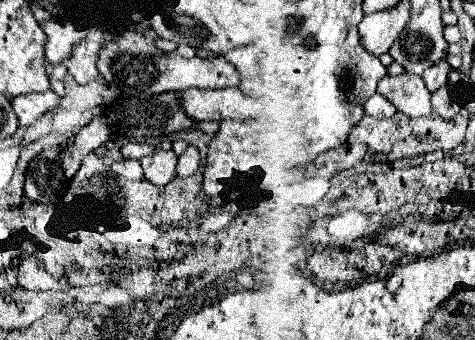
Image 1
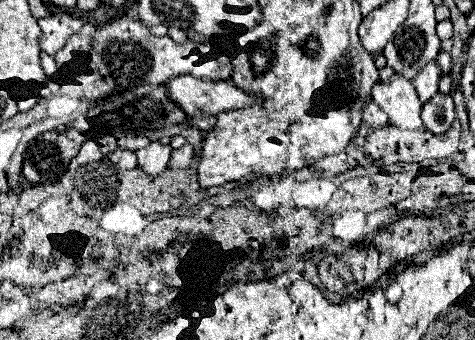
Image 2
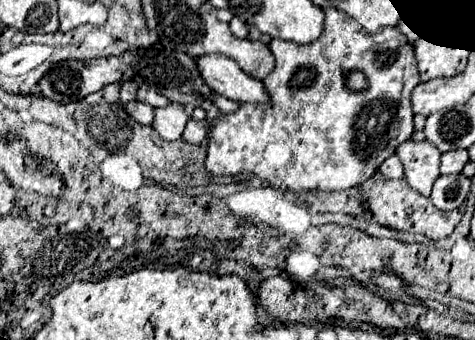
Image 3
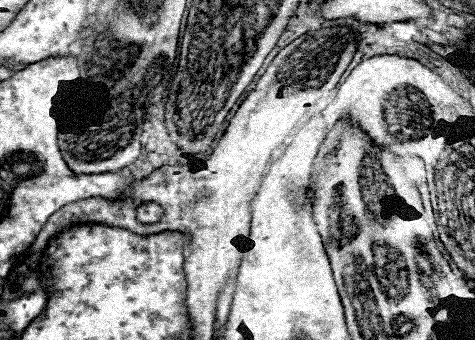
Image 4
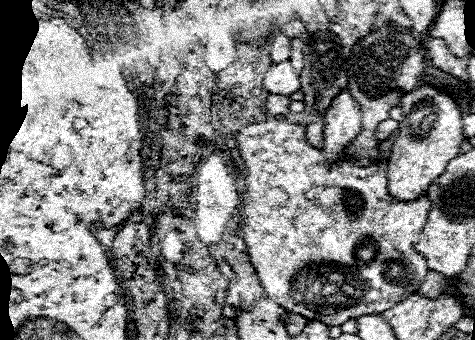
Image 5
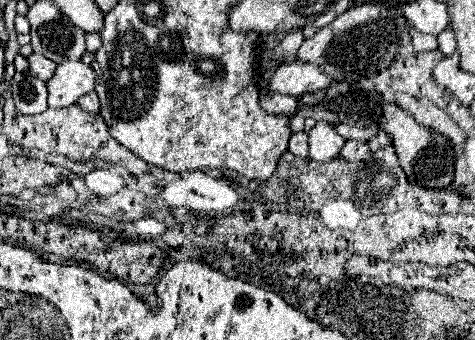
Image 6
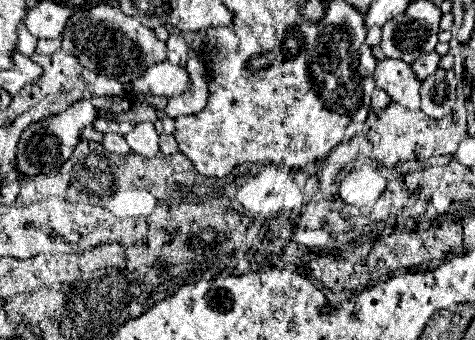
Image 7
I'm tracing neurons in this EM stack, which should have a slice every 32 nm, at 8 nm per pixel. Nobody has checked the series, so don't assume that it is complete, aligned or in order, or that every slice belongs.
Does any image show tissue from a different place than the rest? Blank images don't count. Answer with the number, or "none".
4

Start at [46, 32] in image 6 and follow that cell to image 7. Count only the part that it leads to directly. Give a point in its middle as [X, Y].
[406, 40]

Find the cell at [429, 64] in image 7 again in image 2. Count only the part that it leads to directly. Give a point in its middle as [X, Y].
[425, 86]

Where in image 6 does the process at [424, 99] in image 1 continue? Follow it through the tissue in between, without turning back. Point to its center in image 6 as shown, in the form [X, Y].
[73, 78]

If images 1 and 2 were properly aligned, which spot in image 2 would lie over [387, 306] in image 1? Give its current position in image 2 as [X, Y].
[389, 319]

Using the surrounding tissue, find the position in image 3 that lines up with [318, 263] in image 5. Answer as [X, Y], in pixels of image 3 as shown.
[347, 128]

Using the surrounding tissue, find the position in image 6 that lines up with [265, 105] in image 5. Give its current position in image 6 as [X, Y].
[292, 159]

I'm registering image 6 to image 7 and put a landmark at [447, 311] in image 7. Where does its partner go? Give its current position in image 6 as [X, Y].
[42, 300]

